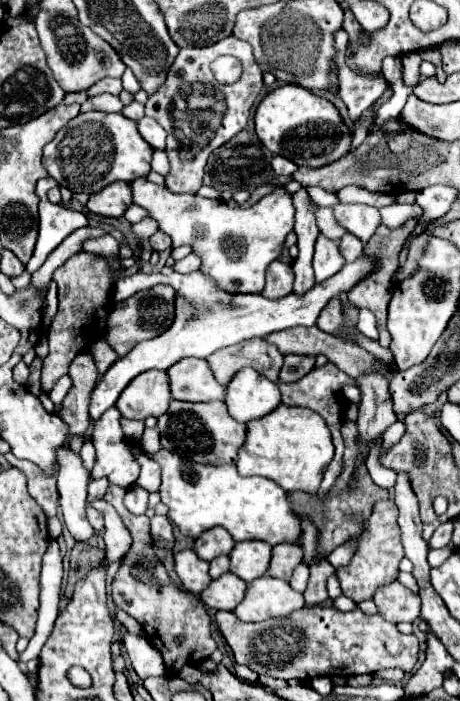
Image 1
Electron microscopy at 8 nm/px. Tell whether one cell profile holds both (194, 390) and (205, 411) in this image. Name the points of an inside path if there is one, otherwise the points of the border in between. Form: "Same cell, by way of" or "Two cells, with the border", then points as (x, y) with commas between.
Two cells, with the border (173, 399), (193, 403), (224, 401)

